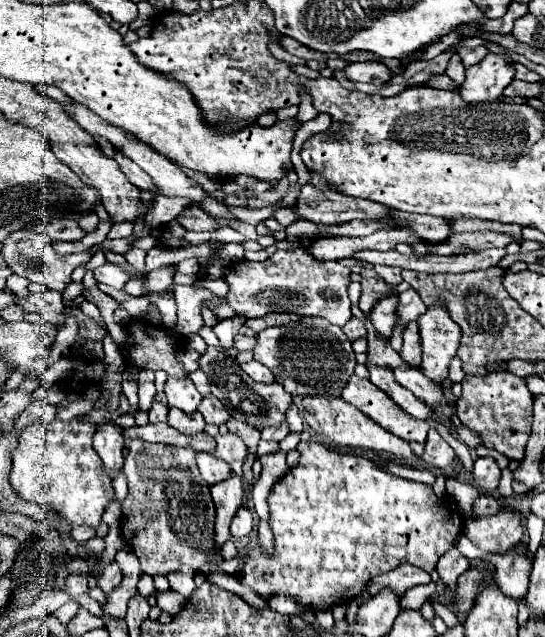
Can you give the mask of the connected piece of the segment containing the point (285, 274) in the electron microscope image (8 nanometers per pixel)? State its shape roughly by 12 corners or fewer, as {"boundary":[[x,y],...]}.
{"boundary":[[306,249],[224,269],[230,307],[352,317],[350,269]]}

